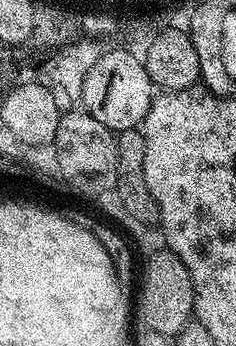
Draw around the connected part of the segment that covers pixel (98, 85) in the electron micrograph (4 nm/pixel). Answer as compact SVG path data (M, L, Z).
M113 56L104 58L103 64L96 66L94 74L86 83L86 94L78 102L83 113L97 127L108 132L119 132L135 130L143 123L153 97L154 87L152 81L148 79L148 74L137 74L129 59Z

